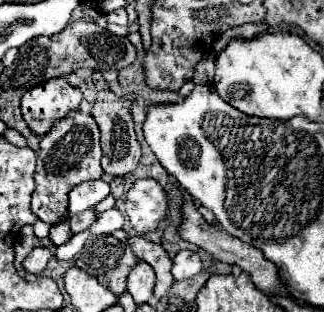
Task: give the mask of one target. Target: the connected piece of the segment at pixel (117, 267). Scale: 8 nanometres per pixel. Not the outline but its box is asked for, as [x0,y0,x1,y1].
[75,238,137,296]

